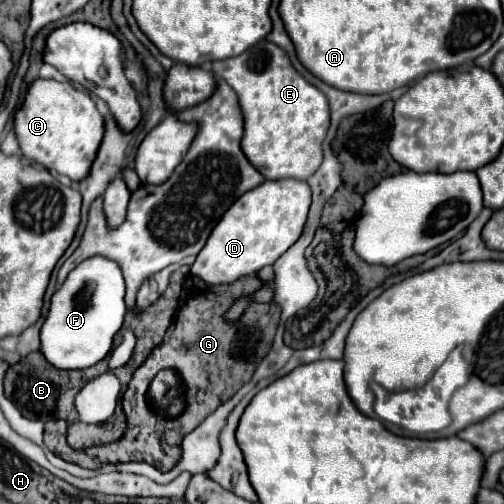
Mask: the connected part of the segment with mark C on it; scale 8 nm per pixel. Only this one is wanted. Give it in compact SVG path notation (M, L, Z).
M37 78L27 90L21 110L15 110L13 130L25 158L79 182L87 176L95 160L103 138L103 118L97 112L95 102L85 92L75 90L69 82Z

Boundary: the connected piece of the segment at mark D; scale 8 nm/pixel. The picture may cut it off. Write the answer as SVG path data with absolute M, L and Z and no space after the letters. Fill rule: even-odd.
M285 178L265 180L261 186L245 192L229 212L221 218L221 224L213 228L205 248L197 254L191 274L207 284L231 284L239 278L259 272L263 266L271 266L285 250L289 250L301 236L311 204L311 190L307 182Z

